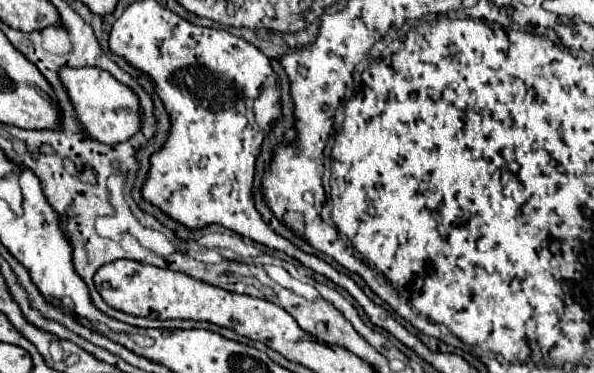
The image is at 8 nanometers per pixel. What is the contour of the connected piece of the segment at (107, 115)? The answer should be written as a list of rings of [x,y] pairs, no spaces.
[[[64,68],[60,70],[60,78],[76,106],[76,114],[80,124],[84,126],[90,138],[96,138],[104,144],[118,144],[130,140],[142,128],[140,116],[140,100],[138,96],[118,82],[112,74],[100,68]]]

